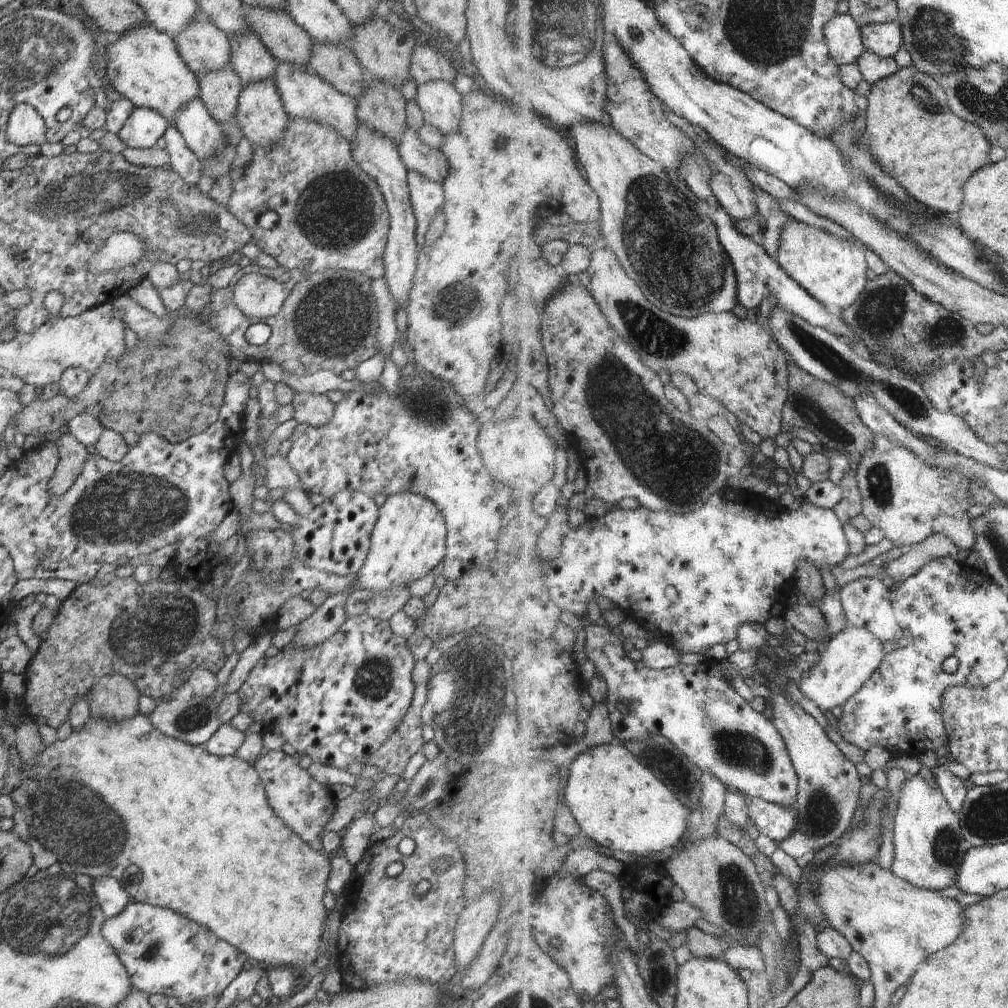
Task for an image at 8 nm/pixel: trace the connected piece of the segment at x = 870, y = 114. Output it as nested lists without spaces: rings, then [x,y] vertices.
[[[903,67],[896,74],[877,82],[868,96],[867,128],[872,136],[872,150],[885,170],[888,170],[912,198],[926,204],[938,214],[957,217],[964,206],[966,183],[981,168],[988,166],[992,140],[982,126],[964,120],[949,106],[946,89],[933,75],[916,67]]]

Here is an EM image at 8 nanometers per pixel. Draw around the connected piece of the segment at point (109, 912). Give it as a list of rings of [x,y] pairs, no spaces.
[[[100,876],[93,879],[93,894],[95,905],[107,918],[118,916],[132,901],[128,893],[115,878]]]

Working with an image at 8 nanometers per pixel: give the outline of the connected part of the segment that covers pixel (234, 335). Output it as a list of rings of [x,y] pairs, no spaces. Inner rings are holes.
[[[256,263],[238,270],[223,289],[212,288],[209,296],[210,322],[228,342],[235,363],[251,360],[263,364],[270,361],[294,376],[308,376],[323,369],[335,376],[344,370],[354,370],[379,352],[376,346],[378,306],[372,294],[372,280],[364,274],[346,270],[326,270],[326,274],[316,272],[290,288],[290,294],[276,316],[252,320],[240,312],[232,296],[238,280],[250,272],[260,272]],[[256,321],[271,328],[271,336],[260,346],[250,344],[244,337],[246,329]]]

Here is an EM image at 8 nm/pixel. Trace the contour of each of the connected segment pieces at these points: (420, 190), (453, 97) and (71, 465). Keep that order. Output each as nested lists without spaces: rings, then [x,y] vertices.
[[[408,170],[410,200],[416,219],[415,239],[418,248],[425,246],[425,236],[436,214],[442,211],[445,203],[443,186],[432,182],[430,178]]]
[[[446,80],[417,83],[416,102],[424,120],[443,135],[454,132],[462,118],[462,95]]]
[[[64,433],[55,441],[60,454],[60,461],[52,478],[48,481],[48,494],[60,498],[76,482],[89,456],[86,447],[70,433]]]

